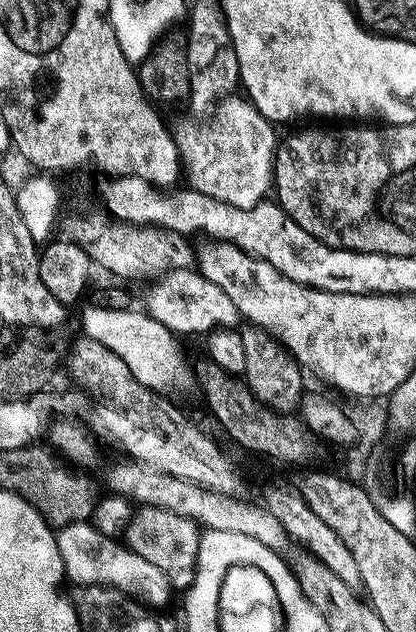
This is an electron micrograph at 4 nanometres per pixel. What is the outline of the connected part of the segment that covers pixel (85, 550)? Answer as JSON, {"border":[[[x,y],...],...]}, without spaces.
{"border":[[[90,522],[69,524],[57,529],[56,535],[62,570],[67,581],[75,580],[73,583],[78,586],[100,584],[107,588],[117,588],[155,609],[162,608],[169,602],[172,585],[166,572],[160,570],[160,566],[152,566],[152,562],[144,562],[140,554],[131,552],[125,543],[119,542],[115,537],[98,532]]]}

